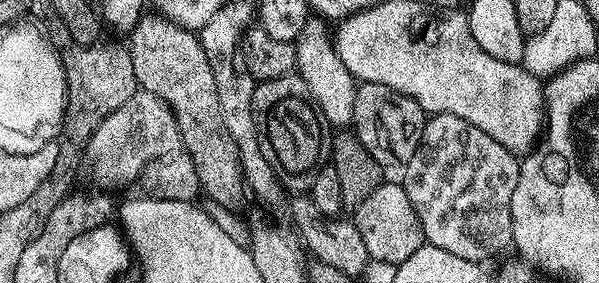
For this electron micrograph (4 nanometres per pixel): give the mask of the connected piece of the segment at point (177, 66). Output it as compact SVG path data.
M141 16L137 27L129 34L136 86L142 92L157 95L157 99L161 99L171 108L171 114L175 117L179 128L182 152L193 159L197 167L199 187L206 199L216 200L221 207L234 211L242 210L243 200L249 195L249 188L243 178L237 143L233 143L233 135L229 135L229 127L225 127L225 119L221 115L221 103L217 99L217 83L213 79L213 67L209 67L209 59L205 59L205 47L201 47L194 32L175 25L163 16L152 16Z

